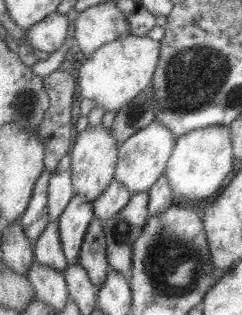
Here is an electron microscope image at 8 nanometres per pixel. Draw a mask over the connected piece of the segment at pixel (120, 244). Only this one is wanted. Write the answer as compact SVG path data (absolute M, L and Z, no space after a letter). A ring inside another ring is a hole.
M147 191L130 195L126 206L108 220L99 220L105 238L105 259L120 276L130 279L132 244L148 220Z

